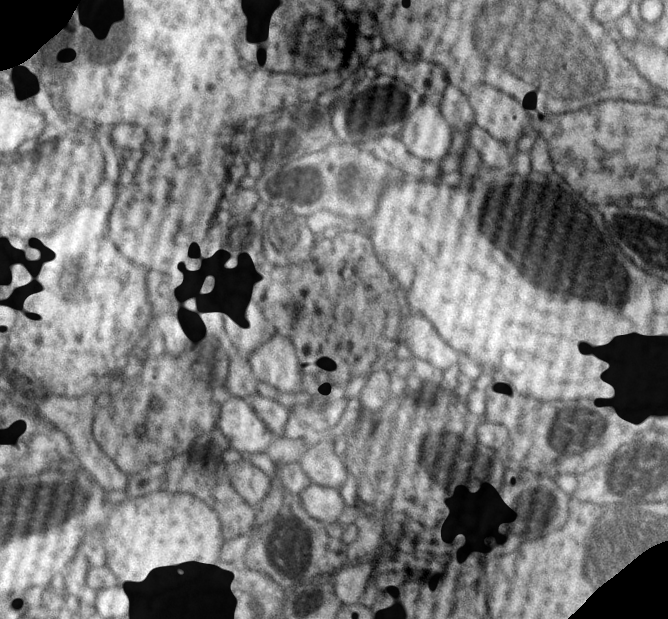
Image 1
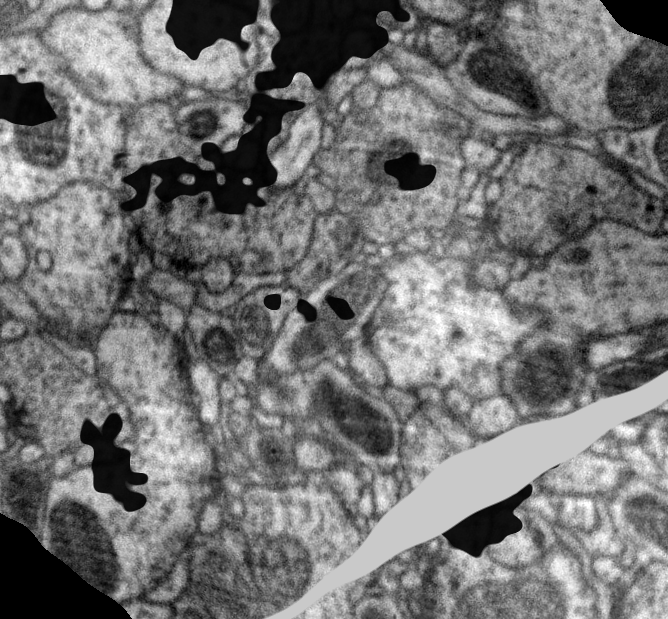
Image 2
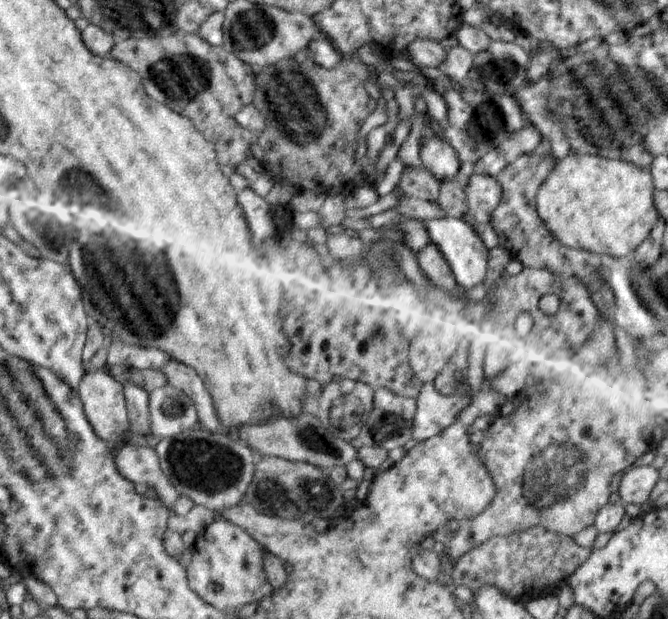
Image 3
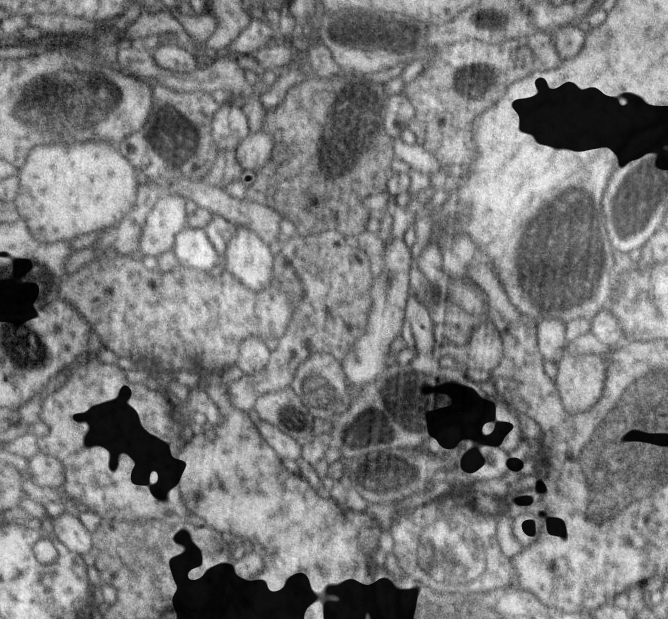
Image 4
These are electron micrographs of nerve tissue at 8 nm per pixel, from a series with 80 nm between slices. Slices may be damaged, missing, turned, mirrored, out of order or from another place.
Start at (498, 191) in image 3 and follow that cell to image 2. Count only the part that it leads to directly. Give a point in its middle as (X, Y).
(204, 125)

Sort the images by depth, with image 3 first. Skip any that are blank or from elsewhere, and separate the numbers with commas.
3, 1, 4, 2

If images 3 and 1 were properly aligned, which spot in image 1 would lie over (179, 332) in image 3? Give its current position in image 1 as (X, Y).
(465, 207)

